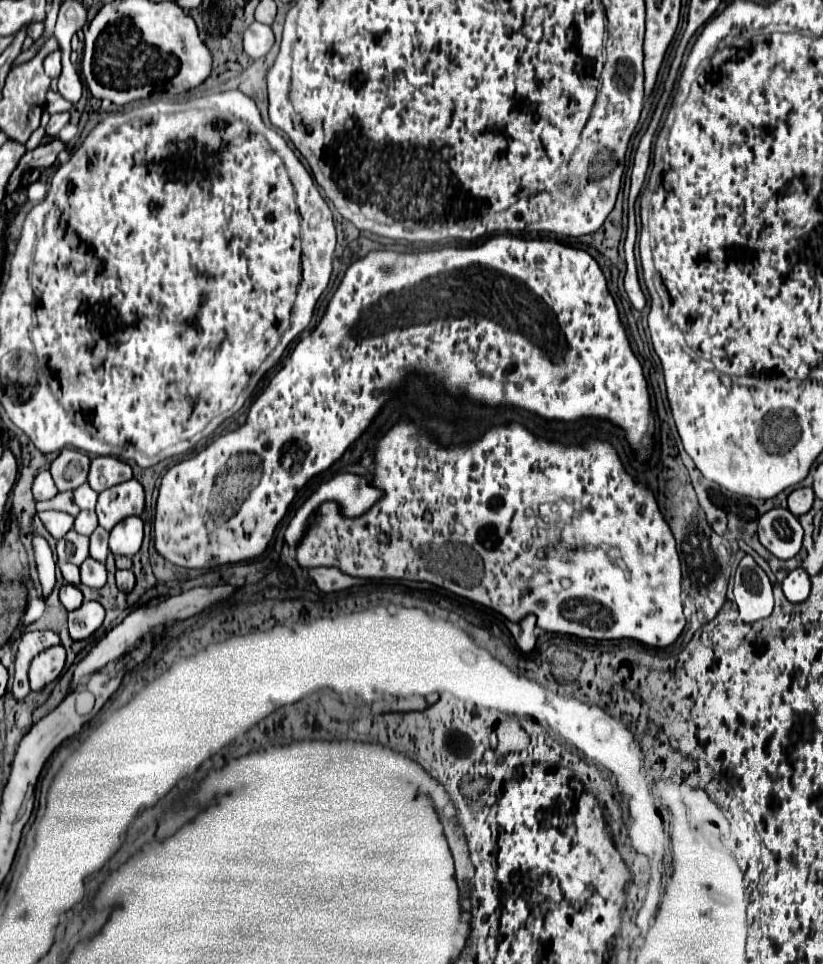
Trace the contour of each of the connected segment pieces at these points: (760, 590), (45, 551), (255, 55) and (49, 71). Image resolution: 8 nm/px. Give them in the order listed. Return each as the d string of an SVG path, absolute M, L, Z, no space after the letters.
M744 555L734 575L734 601L746 623L766 619L774 607L772 583L764 569L750 557Z
M38 533L32 535L32 547L34 547L34 561L36 561L38 579L40 579L40 585L42 585L42 599L48 599L54 585L56 585L54 553L52 553L48 541Z
M254 21L246 31L244 31L244 51L252 57L252 59L260 59L264 57L270 47L274 45L274 33L268 25Z
M54 51L50 55L46 55L44 59L44 71L50 79L58 79L60 77L60 71L62 71L62 65L60 65L60 51Z

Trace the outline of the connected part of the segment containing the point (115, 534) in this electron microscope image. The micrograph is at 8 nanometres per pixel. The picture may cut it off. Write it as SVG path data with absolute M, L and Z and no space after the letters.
M126 517L110 531L110 551L114 555L134 557L142 545L142 519L140 517Z

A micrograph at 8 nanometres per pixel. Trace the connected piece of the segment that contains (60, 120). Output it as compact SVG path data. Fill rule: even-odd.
M56 113L56 115L52 115L48 125L46 125L46 135L56 137L58 131L68 123L68 119L70 119L70 113Z

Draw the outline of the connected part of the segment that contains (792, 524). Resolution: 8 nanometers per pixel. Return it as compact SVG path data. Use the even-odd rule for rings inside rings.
M774 507L760 517L758 537L760 543L778 559L794 557L802 547L802 525L788 509Z

